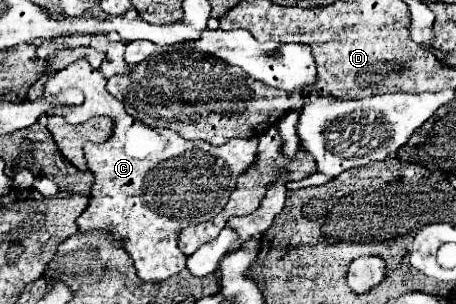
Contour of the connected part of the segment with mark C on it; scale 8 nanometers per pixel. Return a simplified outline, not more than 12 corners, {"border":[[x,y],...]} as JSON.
{"border":[[87,59],[51,75],[99,115],[81,233],[121,241],[143,281],[185,269],[177,233],[221,213],[257,137],[221,147],[133,119]]}

